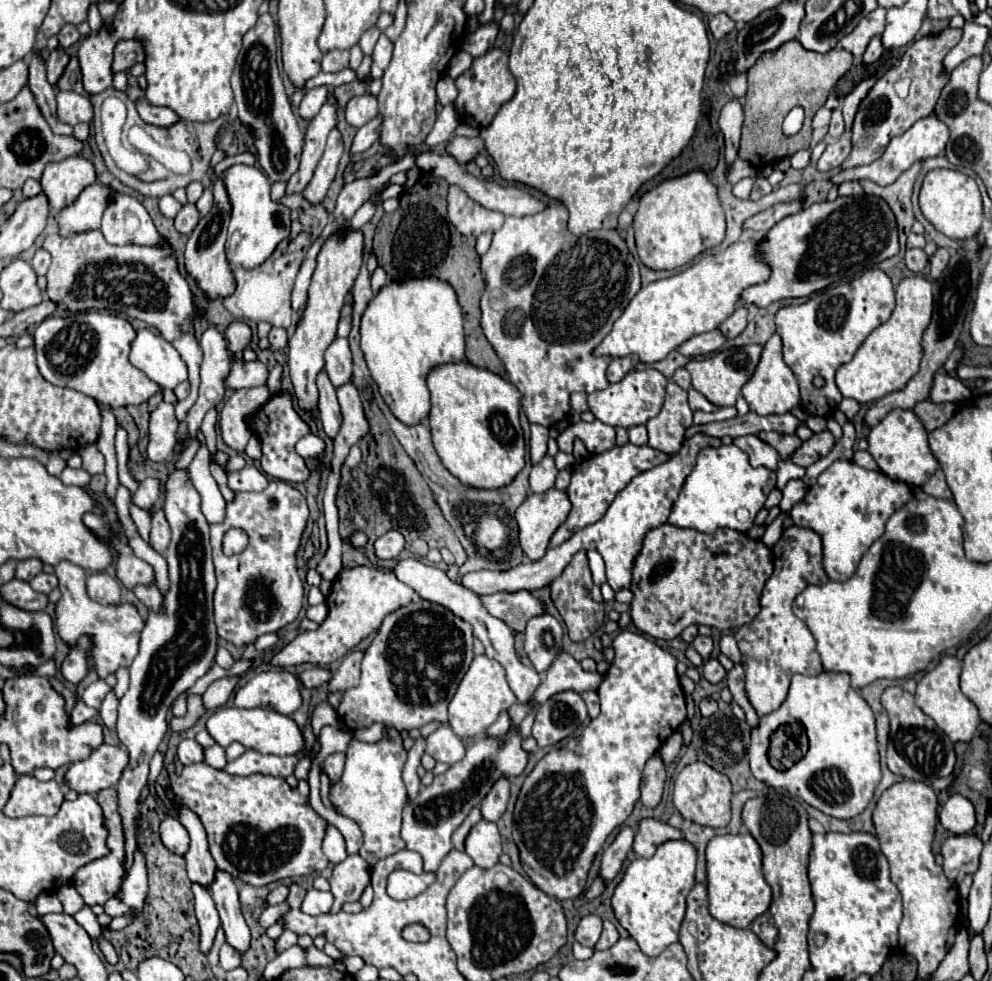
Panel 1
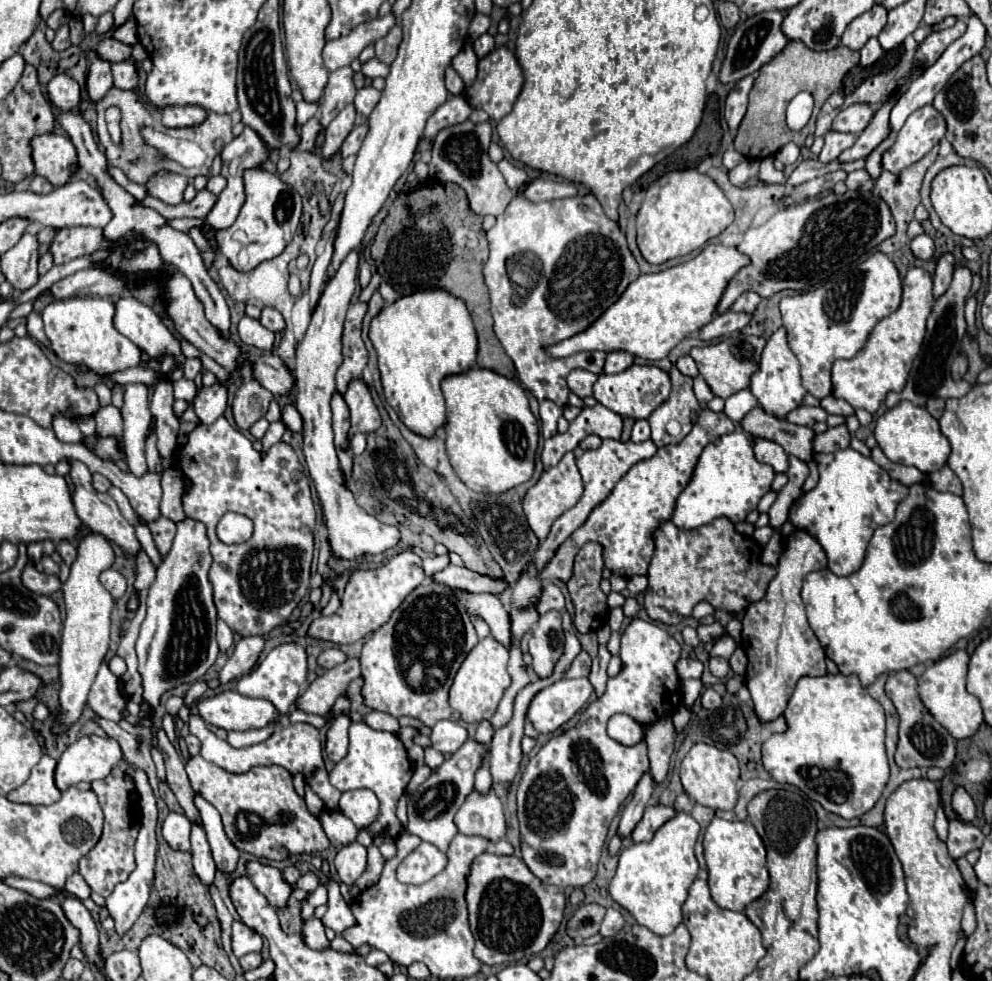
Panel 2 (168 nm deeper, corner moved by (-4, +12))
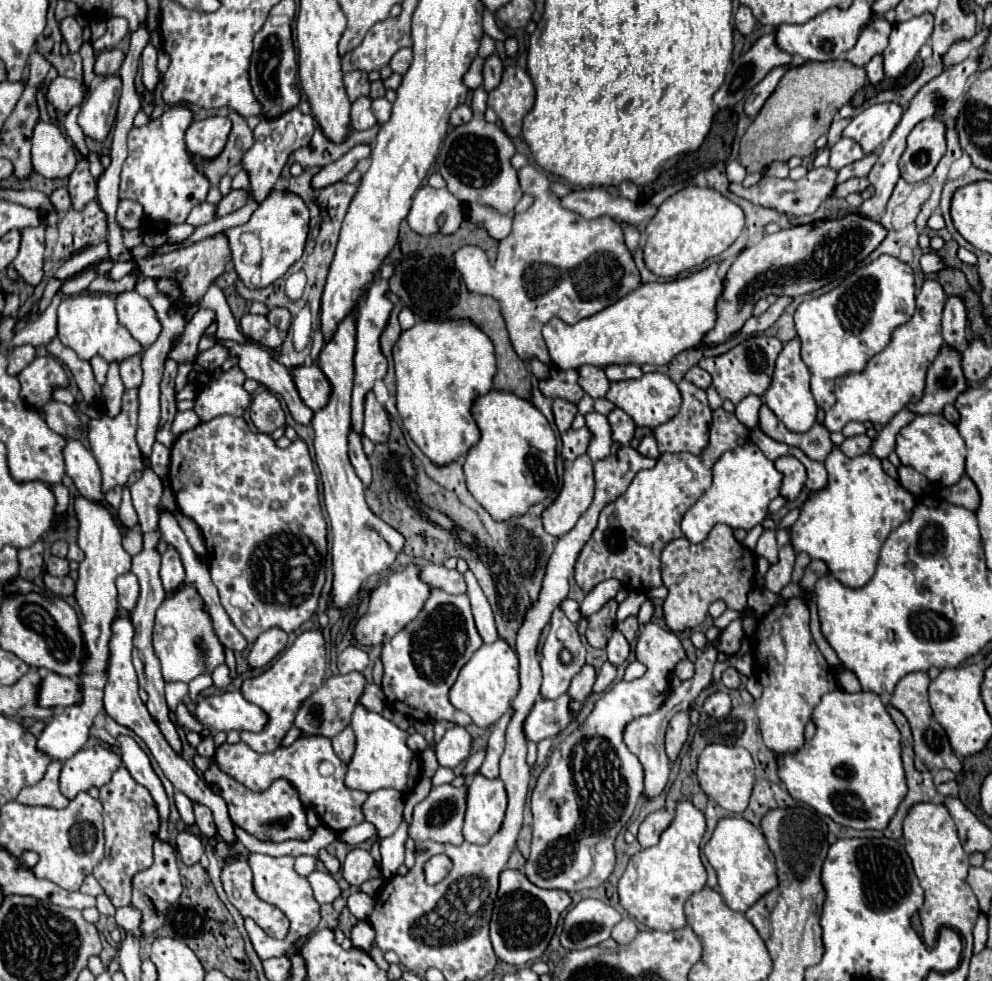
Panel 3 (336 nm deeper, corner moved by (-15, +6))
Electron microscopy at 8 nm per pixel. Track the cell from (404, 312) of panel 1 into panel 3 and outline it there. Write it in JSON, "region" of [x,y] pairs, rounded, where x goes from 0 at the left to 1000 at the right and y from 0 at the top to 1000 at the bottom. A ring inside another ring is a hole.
{"region":[[[448,325],[444,329],[423,327],[419,333],[405,337],[399,354],[395,354],[395,362],[401,390],[399,415],[415,450],[427,460],[429,466],[433,466],[442,474],[460,470],[484,448],[484,439],[476,427],[474,415],[480,405],[496,397],[496,384],[500,380],[496,348],[492,346],[492,341],[488,341],[488,337],[484,337],[484,333],[472,329],[472,325]]]}

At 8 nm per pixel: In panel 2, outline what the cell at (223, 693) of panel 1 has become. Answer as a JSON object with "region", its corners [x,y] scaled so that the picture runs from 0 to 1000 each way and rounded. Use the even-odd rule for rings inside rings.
{"region":[[[263,647],[245,649],[237,657],[235,668],[229,672],[227,680],[221,686],[223,698],[229,698],[233,692],[251,686],[255,682],[255,678],[259,676],[259,672],[261,672],[261,668],[265,664],[265,657],[267,657],[267,649],[263,649]]]}

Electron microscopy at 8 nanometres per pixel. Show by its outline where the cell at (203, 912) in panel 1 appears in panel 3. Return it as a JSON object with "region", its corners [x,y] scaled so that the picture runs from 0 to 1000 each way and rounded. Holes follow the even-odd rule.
{"region":[[[196,819],[196,829],[198,829],[198,841],[202,845],[202,851],[210,855],[210,861],[214,865],[218,865],[218,843],[216,843],[216,835],[214,835],[214,827],[206,821]]]}

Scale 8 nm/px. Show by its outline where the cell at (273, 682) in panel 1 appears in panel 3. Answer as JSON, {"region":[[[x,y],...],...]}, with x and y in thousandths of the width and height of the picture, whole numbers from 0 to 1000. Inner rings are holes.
{"region":[[[308,643],[304,645],[288,664],[282,666],[282,670],[270,680],[270,684],[262,686],[260,690],[248,692],[244,696],[244,708],[258,717],[260,721],[264,721],[272,735],[268,739],[266,745],[262,747],[242,747],[242,753],[254,761],[260,768],[272,768],[278,761],[282,761],[286,749],[290,747],[290,743],[296,737],[298,725],[302,723],[302,717],[306,717],[306,713],[310,708],[315,708],[317,704],[323,702],[327,686],[329,686],[329,662],[327,662],[327,649],[323,643]]]}

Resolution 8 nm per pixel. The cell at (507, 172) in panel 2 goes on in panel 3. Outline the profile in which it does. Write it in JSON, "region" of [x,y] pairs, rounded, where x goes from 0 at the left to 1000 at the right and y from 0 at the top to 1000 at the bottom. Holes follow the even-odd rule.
{"region":[[[536,168],[522,172],[522,185],[526,195],[538,199],[540,205],[532,215],[518,219],[514,240],[502,250],[494,301],[504,309],[522,364],[528,368],[542,366],[554,374],[554,382],[542,388],[544,399],[554,407],[565,405],[583,411],[587,407],[583,376],[565,378],[558,374],[544,339],[548,329],[556,323],[563,323],[569,329],[593,325],[645,293],[647,284],[637,258],[629,250],[627,233],[619,223],[593,225],[587,219],[569,213],[565,203],[552,193],[554,185]]]}

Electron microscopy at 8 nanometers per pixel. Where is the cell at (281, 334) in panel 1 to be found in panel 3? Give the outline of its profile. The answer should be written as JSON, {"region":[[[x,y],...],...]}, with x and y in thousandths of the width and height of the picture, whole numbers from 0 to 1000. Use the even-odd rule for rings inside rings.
{"region":[[[278,313],[278,315],[274,315],[274,317],[270,319],[270,327],[272,327],[282,339],[288,339],[288,337],[292,335],[294,321],[292,321],[290,315],[282,315],[282,313]]]}

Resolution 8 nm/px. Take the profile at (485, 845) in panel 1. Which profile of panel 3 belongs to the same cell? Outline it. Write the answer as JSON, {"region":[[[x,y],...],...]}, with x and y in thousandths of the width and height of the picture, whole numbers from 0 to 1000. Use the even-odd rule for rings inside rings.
{"region":[[[480,788],[472,800],[468,855],[488,861],[504,847],[510,831],[510,804],[504,794],[490,794]]]}

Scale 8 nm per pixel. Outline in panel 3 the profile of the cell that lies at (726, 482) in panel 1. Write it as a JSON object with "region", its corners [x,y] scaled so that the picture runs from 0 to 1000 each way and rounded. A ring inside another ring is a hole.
{"region":[[[752,450],[738,460],[732,460],[718,476],[716,498],[692,521],[688,529],[688,543],[696,554],[706,554],[714,547],[722,533],[732,533],[738,539],[756,541],[760,535],[768,533],[774,525],[774,513],[786,505],[788,484],[782,480],[780,472],[768,464],[764,454]]]}

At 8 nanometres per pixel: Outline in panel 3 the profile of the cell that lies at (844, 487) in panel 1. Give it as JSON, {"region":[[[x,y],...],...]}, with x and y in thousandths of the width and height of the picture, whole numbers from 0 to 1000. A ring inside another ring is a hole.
{"region":[[[845,456],[831,470],[835,496],[817,503],[808,515],[804,531],[798,535],[800,562],[815,564],[819,570],[833,572],[837,584],[853,598],[873,596],[885,574],[885,564],[897,541],[917,529],[921,507],[897,484],[889,480],[887,468],[879,462],[855,468]]]}

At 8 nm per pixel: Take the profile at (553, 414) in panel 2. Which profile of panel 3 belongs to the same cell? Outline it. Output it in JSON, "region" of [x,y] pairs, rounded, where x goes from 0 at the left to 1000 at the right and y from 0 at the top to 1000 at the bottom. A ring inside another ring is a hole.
{"region":[[[558,407],[556,411],[556,419],[558,419],[558,427],[560,427],[560,435],[565,441],[571,441],[579,429],[579,423],[583,421],[581,419],[581,413],[575,411],[575,409],[569,409],[569,407]]]}

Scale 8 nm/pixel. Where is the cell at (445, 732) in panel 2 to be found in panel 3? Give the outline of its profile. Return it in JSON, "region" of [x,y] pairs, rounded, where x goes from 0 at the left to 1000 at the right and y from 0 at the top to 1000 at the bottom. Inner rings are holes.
{"region":[[[456,741],[448,747],[446,755],[440,759],[440,772],[446,782],[458,784],[474,772],[476,751],[468,741]]]}

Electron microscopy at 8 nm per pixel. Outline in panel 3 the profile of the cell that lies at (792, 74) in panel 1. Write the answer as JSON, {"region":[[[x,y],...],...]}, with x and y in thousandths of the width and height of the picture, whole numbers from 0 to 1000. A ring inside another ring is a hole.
{"region":[[[853,60],[831,62],[831,64],[808,64],[796,68],[786,81],[782,93],[774,99],[758,127],[746,146],[746,166],[754,176],[768,174],[774,166],[794,164],[796,160],[815,160],[821,154],[821,146],[831,138],[851,105],[871,87],[873,76],[869,68],[859,66]]]}

